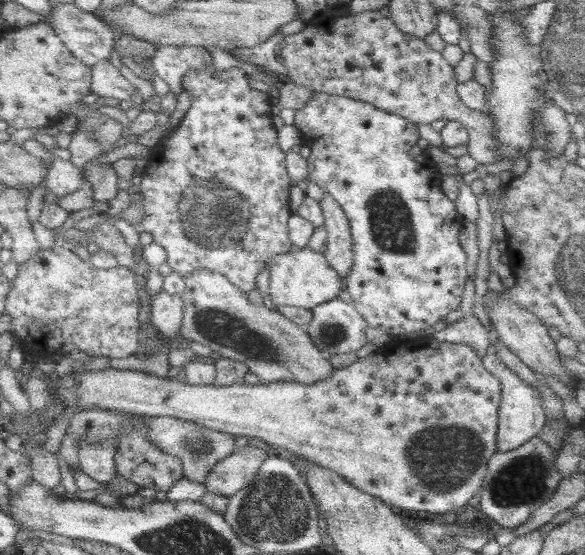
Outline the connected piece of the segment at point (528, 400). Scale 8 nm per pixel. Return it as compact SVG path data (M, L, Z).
M488 351L480 359L483 368L490 372L500 384L500 400L496 412L496 448L499 452L507 452L521 446L539 433L546 419L542 400L537 389L527 386L526 382L511 372L511 369L507 368L493 352Z

